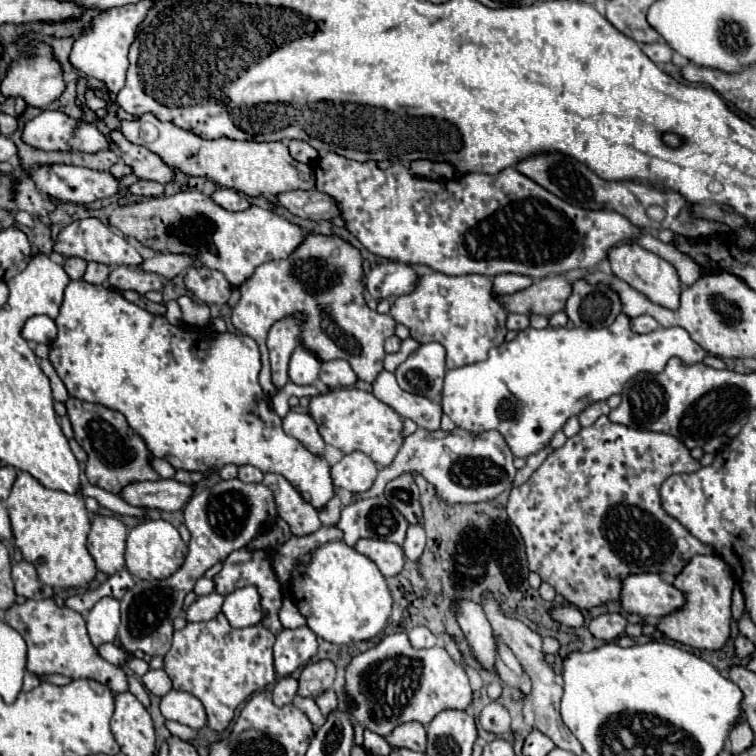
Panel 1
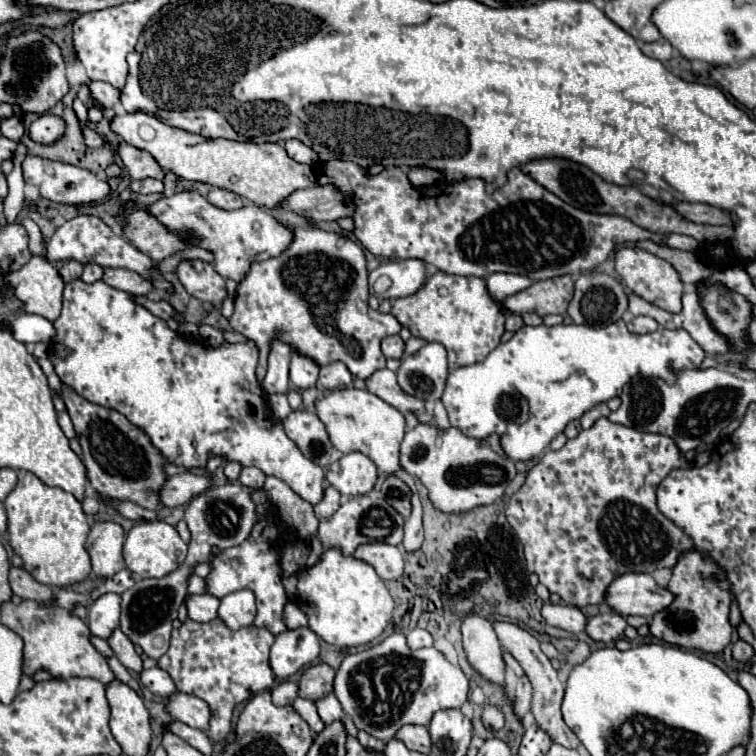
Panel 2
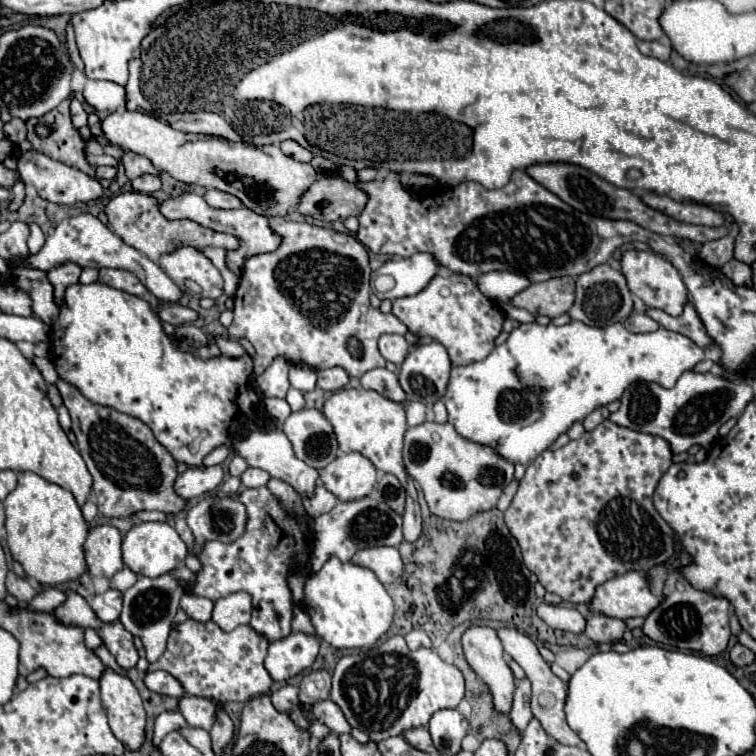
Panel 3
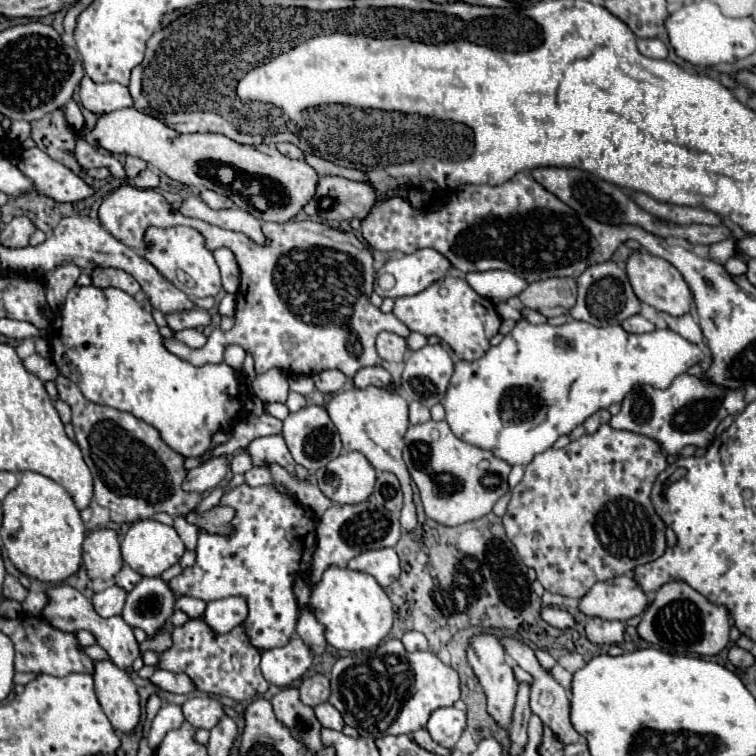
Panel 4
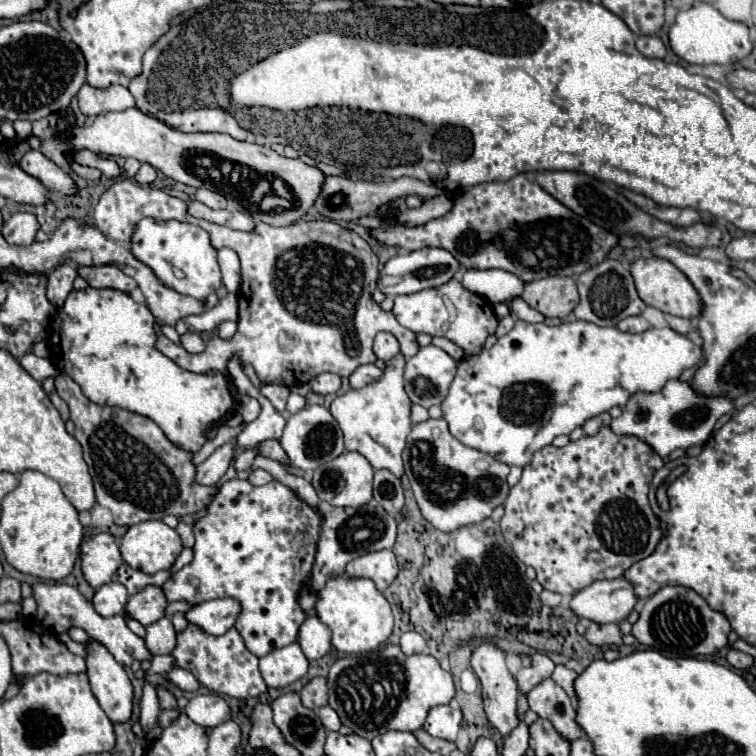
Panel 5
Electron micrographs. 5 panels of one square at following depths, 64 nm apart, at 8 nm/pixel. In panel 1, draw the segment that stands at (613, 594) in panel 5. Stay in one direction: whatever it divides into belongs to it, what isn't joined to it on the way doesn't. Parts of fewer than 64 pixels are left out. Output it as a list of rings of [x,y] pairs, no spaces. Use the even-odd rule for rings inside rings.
[[[630,574],[622,580],[618,600],[624,612],[660,618],[680,608],[684,596],[672,584],[662,582],[658,574]]]

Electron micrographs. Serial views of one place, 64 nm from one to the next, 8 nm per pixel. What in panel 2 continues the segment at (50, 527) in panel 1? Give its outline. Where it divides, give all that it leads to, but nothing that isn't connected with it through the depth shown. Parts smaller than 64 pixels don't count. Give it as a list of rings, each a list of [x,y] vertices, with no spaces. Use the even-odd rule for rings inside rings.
[[[18,472],[18,484],[4,500],[8,512],[8,534],[12,550],[22,558],[24,568],[40,584],[62,588],[90,576],[92,564],[84,548],[90,532],[82,504],[66,490],[46,486],[32,472]]]

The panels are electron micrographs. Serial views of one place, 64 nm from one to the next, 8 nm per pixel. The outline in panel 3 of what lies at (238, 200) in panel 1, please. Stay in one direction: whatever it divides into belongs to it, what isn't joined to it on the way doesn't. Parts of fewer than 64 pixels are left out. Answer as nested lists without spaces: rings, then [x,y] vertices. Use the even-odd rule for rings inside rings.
[[[206,190],[204,200],[212,206],[212,208],[238,208],[240,202],[236,196],[230,196],[226,192],[220,190]]]

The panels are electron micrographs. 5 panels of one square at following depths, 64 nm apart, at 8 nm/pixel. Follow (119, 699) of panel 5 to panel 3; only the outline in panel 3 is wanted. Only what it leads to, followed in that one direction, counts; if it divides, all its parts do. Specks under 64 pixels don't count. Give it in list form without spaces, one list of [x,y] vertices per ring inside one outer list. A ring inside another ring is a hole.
[[[104,668],[100,676],[100,698],[108,714],[110,728],[118,740],[130,750],[138,750],[144,742],[146,712],[136,686],[128,676],[112,668]]]

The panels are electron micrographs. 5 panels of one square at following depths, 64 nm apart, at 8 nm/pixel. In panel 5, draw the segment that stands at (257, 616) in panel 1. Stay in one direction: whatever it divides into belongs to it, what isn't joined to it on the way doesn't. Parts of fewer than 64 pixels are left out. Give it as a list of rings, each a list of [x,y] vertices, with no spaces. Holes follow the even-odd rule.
[[[230,598],[206,600],[200,604],[192,604],[184,616],[190,624],[200,626],[206,634],[218,636],[234,626],[234,620],[238,616],[238,602]]]

